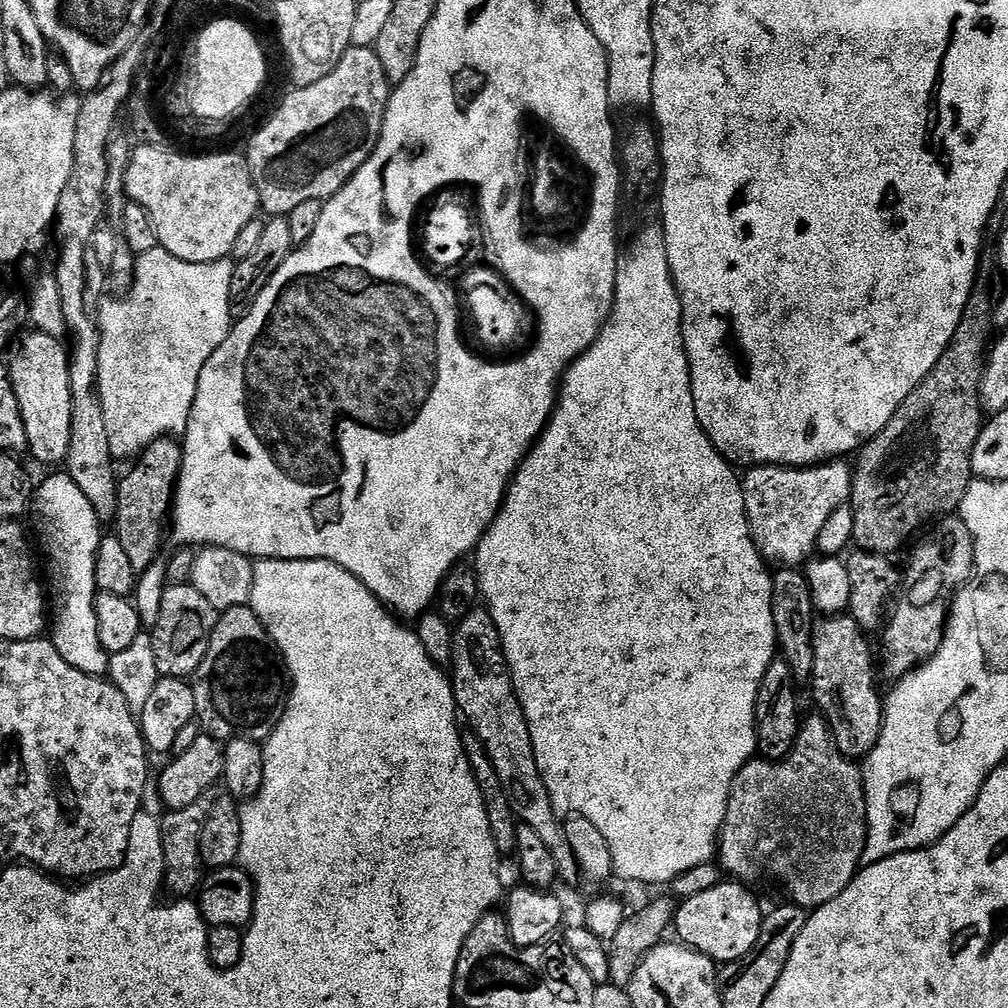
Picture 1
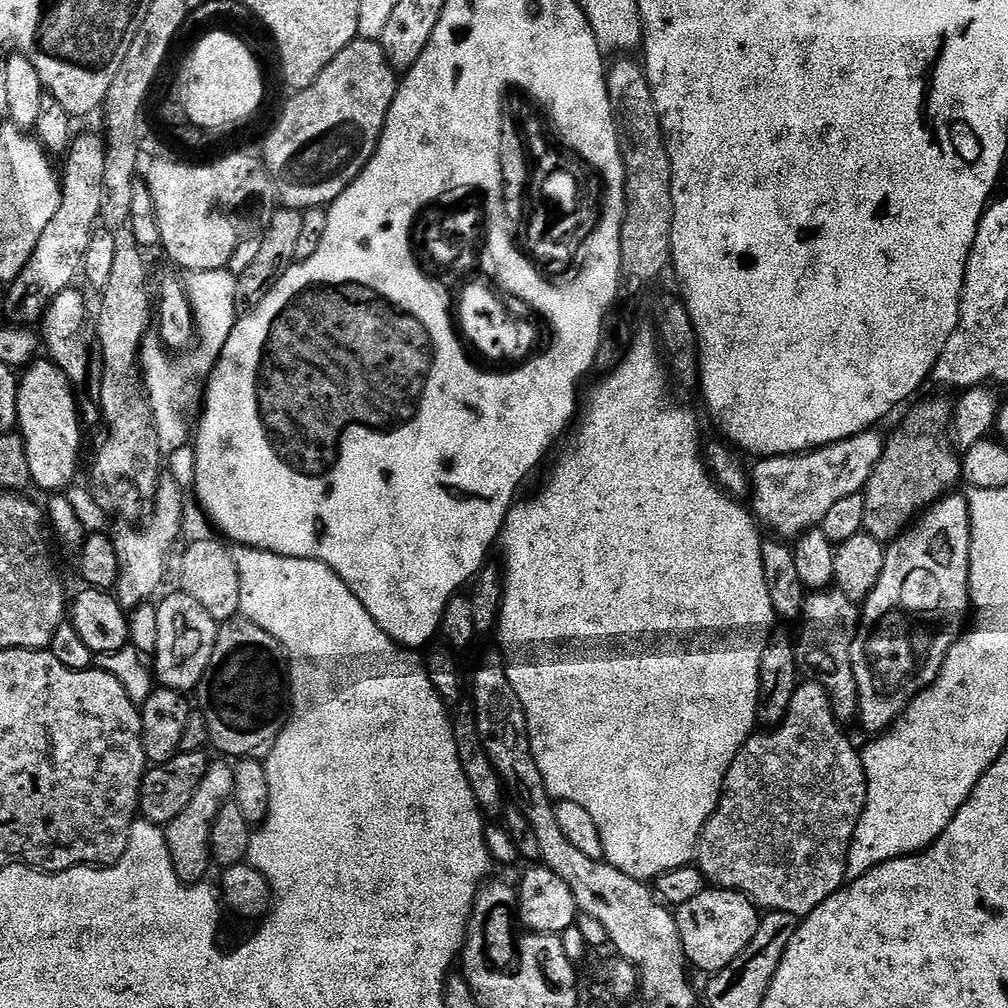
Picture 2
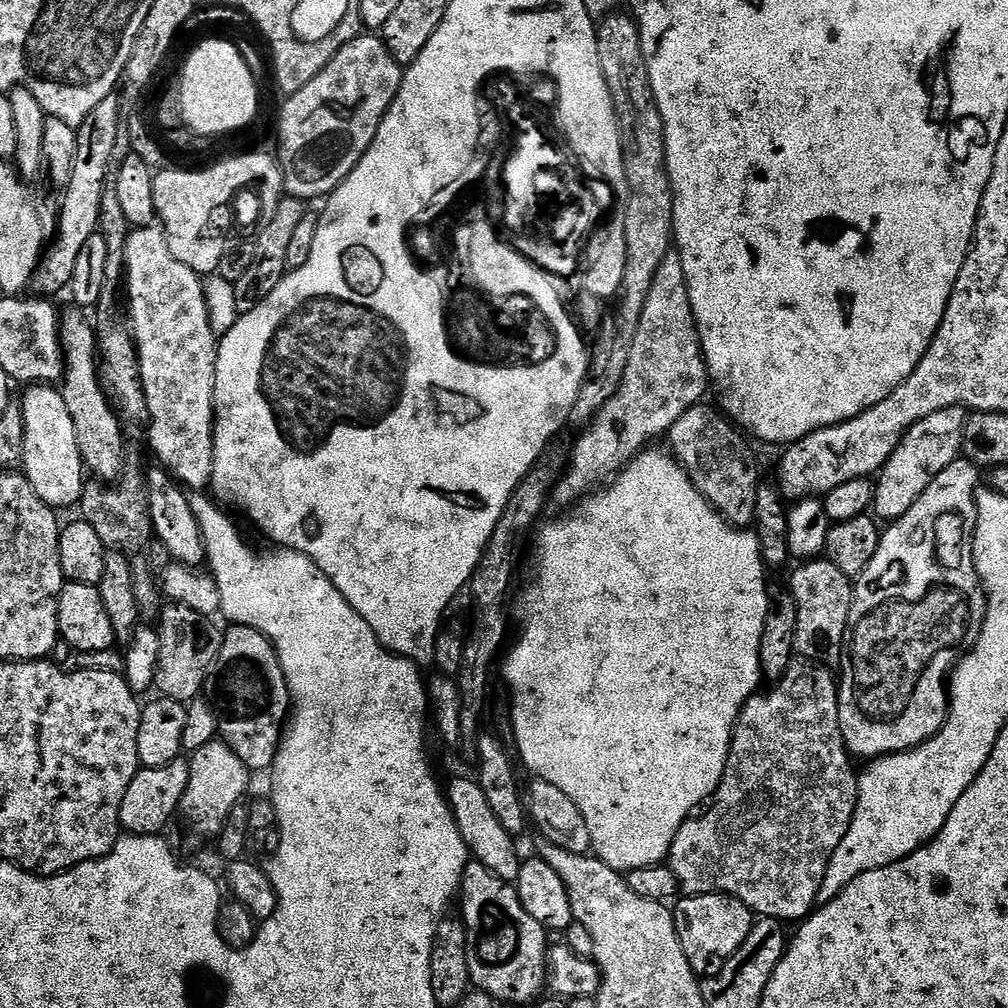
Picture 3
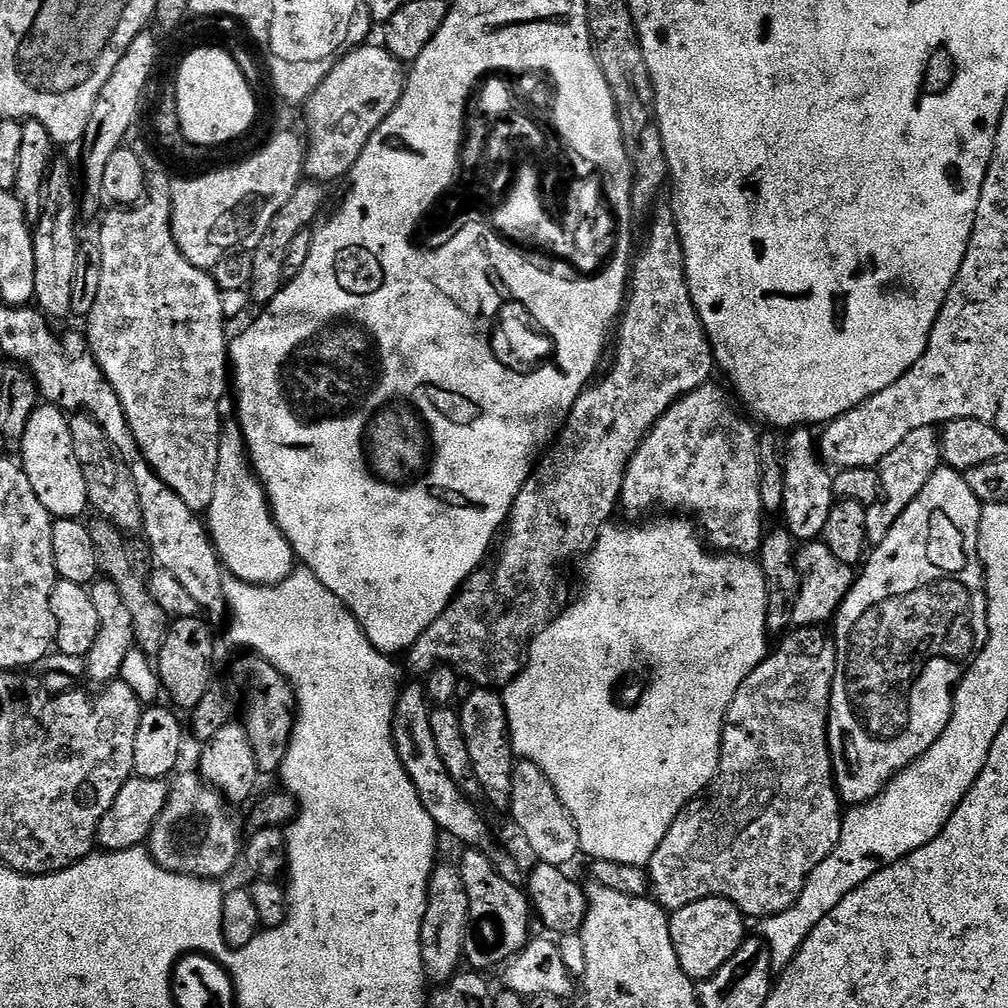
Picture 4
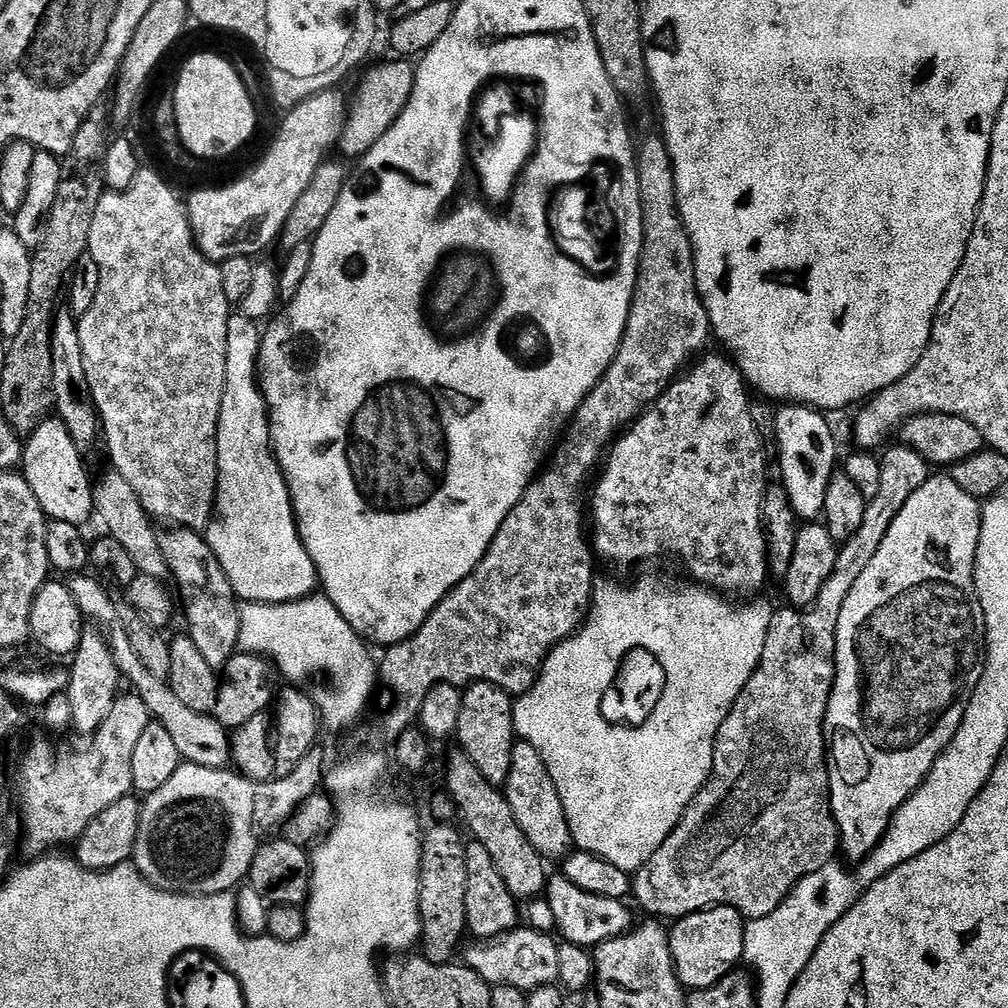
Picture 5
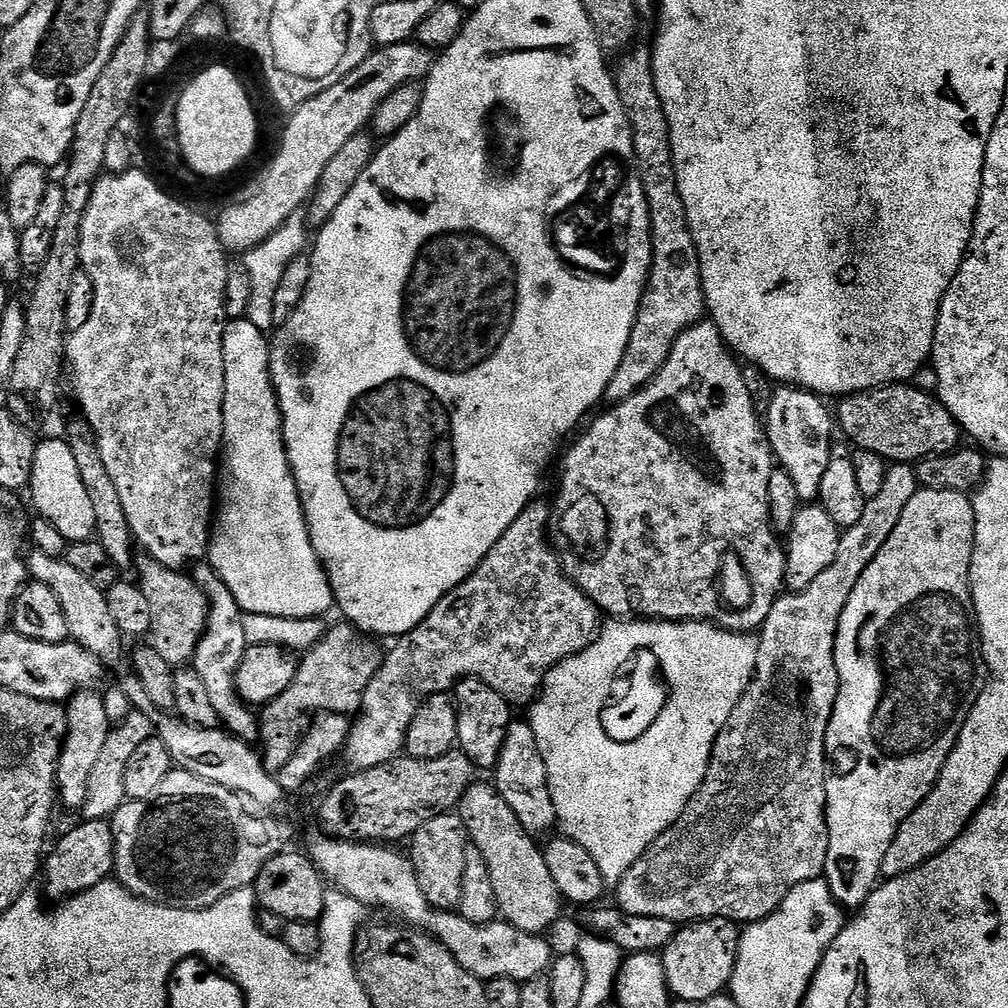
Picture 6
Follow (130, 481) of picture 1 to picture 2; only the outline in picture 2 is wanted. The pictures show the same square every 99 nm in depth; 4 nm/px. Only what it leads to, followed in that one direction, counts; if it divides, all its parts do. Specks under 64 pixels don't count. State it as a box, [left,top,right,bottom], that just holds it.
[110,478,184,610]

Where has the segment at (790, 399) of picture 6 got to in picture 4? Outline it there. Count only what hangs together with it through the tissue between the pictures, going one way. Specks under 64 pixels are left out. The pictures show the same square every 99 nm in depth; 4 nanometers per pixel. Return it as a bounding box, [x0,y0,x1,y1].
[782,427,834,542]

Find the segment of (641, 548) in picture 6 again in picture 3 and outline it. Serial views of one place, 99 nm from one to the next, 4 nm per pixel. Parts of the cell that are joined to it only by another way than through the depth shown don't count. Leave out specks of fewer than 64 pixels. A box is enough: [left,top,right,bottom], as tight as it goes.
[666,407,762,526]

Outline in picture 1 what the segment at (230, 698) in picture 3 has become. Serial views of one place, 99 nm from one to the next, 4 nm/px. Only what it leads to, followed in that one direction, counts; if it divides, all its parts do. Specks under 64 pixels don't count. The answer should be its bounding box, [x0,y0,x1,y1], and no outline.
[191,606,290,742]

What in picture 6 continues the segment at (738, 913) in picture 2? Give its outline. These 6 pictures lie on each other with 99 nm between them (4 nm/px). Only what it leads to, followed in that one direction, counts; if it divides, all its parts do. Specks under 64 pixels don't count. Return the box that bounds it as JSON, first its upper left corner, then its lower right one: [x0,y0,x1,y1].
[662,916,741,1002]

